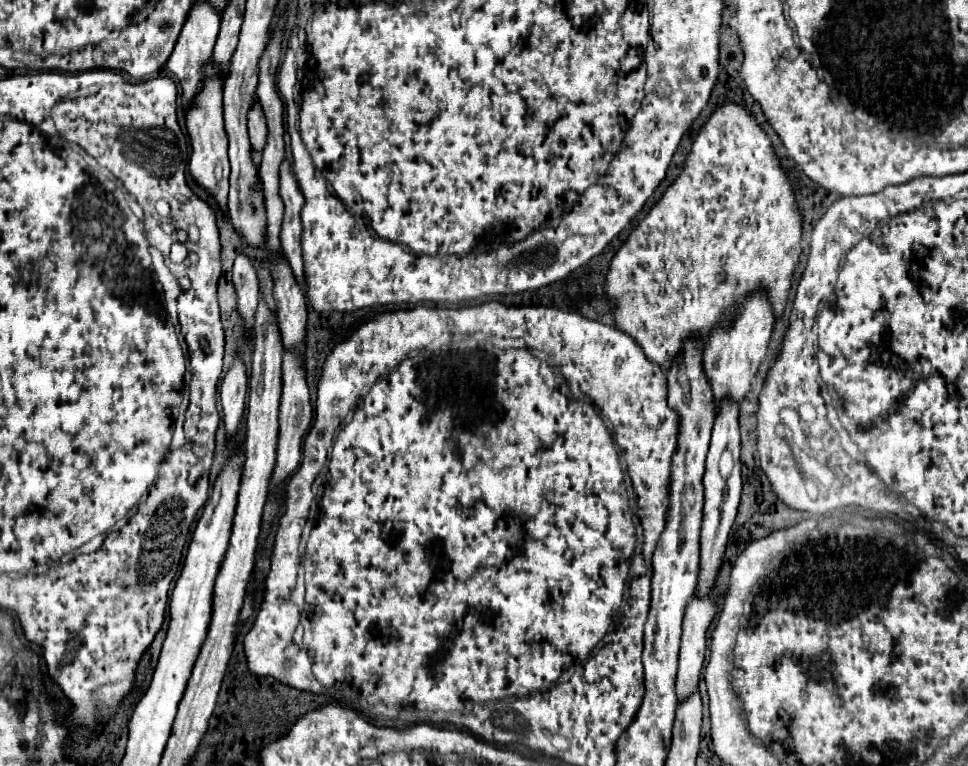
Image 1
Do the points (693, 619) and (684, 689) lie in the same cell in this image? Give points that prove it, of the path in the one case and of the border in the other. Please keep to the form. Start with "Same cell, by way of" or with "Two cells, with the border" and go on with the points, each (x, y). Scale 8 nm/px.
Same cell, by way of (697, 634)

